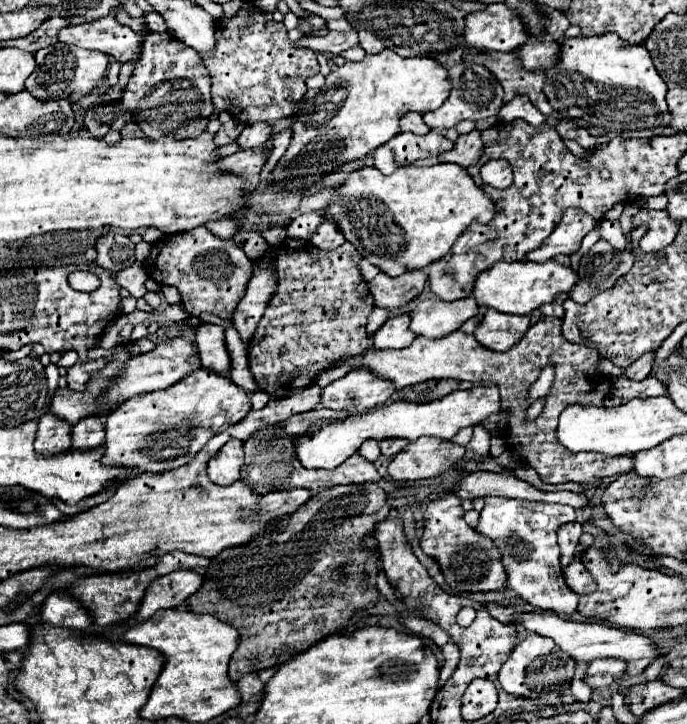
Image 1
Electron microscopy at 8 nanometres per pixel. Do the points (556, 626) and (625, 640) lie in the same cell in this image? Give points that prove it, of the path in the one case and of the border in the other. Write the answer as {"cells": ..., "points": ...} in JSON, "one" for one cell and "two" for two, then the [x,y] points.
{"cells":"one","points":[[581,638]]}

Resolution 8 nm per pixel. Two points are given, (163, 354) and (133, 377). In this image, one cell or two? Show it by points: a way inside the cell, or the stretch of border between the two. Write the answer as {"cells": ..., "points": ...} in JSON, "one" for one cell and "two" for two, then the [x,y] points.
{"cells":"one","points":[[152,355]]}

